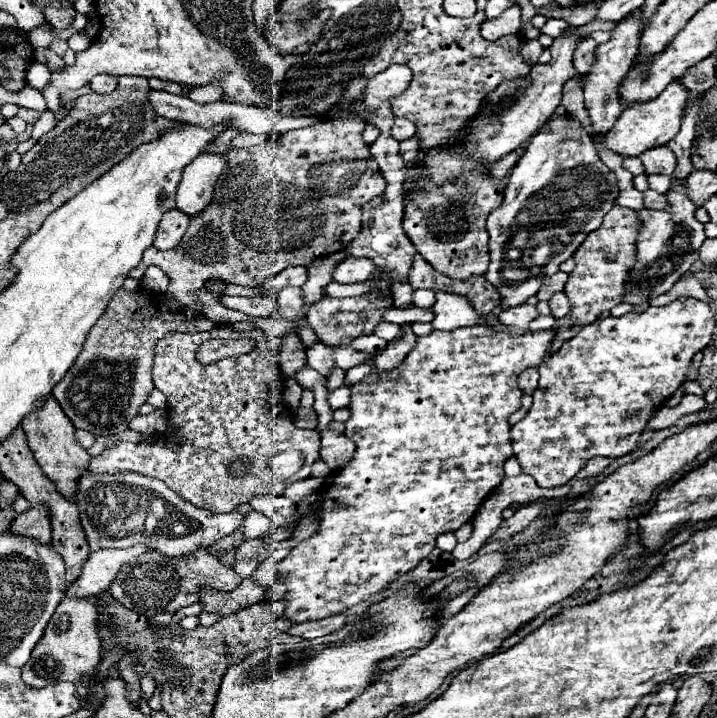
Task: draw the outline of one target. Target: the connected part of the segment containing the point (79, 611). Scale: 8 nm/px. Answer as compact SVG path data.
M64 597L56 607L52 619L48 621L44 635L32 649L30 661L24 665L22 679L30 687L44 687L58 681L70 681L78 685L78 695L84 697L84 685L80 683L80 675L92 675L100 663L102 643L98 637L98 607L90 599L70 599Z

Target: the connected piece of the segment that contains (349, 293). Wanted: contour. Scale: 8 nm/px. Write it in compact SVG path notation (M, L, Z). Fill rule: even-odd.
M332 281L330 285L324 287L324 295L336 297L336 299L354 297L354 295L362 295L362 293L372 291L372 285L374 285L374 281L366 281L366 283L358 283L358 285L340 285L340 283Z

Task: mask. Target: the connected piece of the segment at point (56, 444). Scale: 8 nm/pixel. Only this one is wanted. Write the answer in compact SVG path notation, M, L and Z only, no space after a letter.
M52 395L46 399L44 407L40 411L34 411L32 415L26 415L22 421L22 429L28 439L28 447L36 459L36 463L42 467L42 473L56 485L60 495L68 501L76 501L78 493L78 479L84 475L90 463L90 455L86 449L82 449L74 439L74 427L68 423L68 417L64 411L60 411L60 405Z

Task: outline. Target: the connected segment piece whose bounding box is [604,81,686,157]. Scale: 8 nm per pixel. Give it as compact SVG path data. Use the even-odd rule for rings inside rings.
M672 81L658 95L658 99L652 99L648 103L630 105L628 109L624 109L622 115L618 117L618 121L614 123L614 127L606 133L606 141L604 141L606 147L612 149L614 153L624 155L624 157L638 157L646 149L666 145L680 131L680 119L684 113L684 103L686 103L686 89L678 81Z

